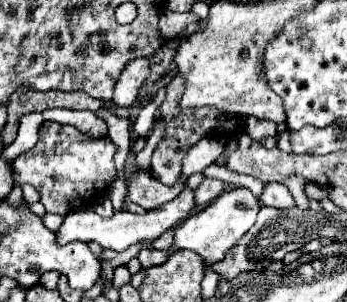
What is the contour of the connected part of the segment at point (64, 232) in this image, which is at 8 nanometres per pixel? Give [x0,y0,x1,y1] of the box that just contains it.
[55,185,197,253]

